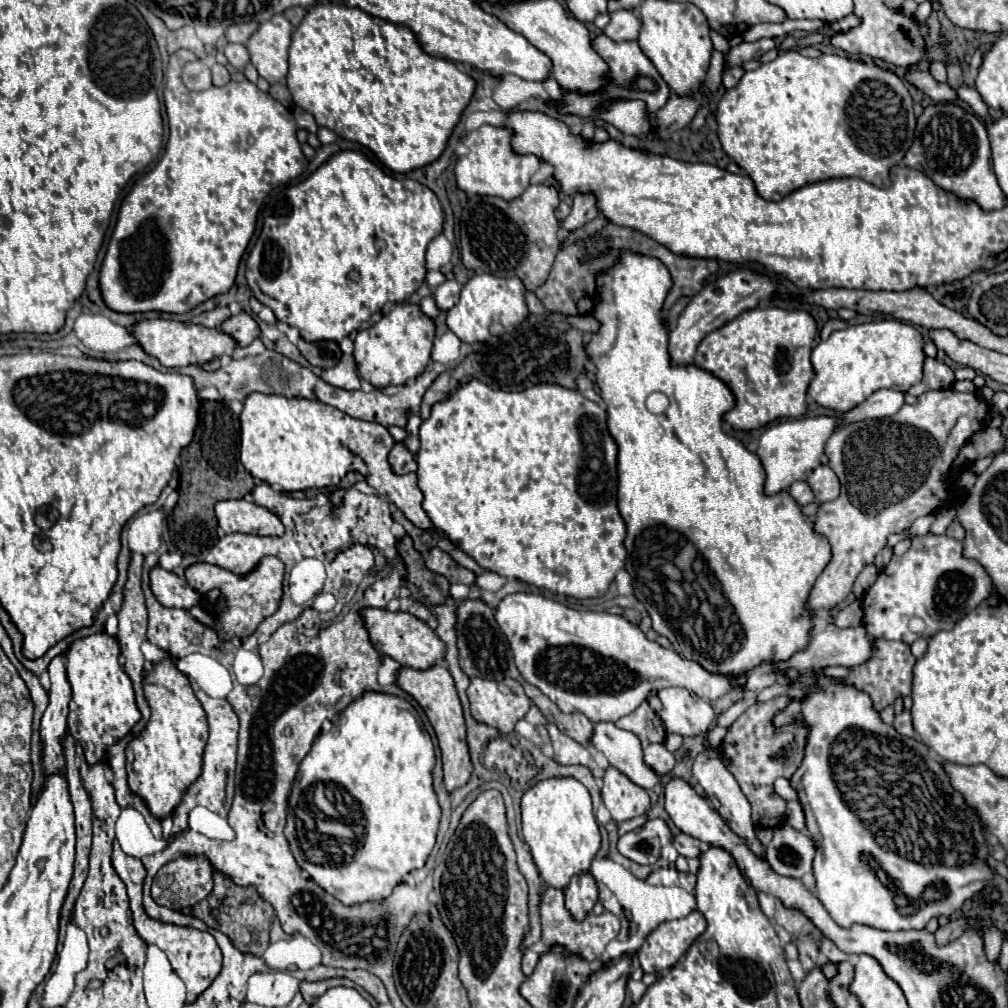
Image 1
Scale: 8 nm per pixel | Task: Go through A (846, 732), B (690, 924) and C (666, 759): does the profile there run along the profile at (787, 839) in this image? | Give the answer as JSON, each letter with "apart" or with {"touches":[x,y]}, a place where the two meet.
{"A":{"touches":[812,842]},"B":"apart","C":"apart"}

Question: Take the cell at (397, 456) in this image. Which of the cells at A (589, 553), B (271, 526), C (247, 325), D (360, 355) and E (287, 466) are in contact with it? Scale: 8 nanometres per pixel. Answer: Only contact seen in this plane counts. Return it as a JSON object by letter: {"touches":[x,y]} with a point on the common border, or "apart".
{"A":{"touches":[416,462]},"B":"apart","C":"apart","D":"apart","E":{"touches":[391,464]}}

